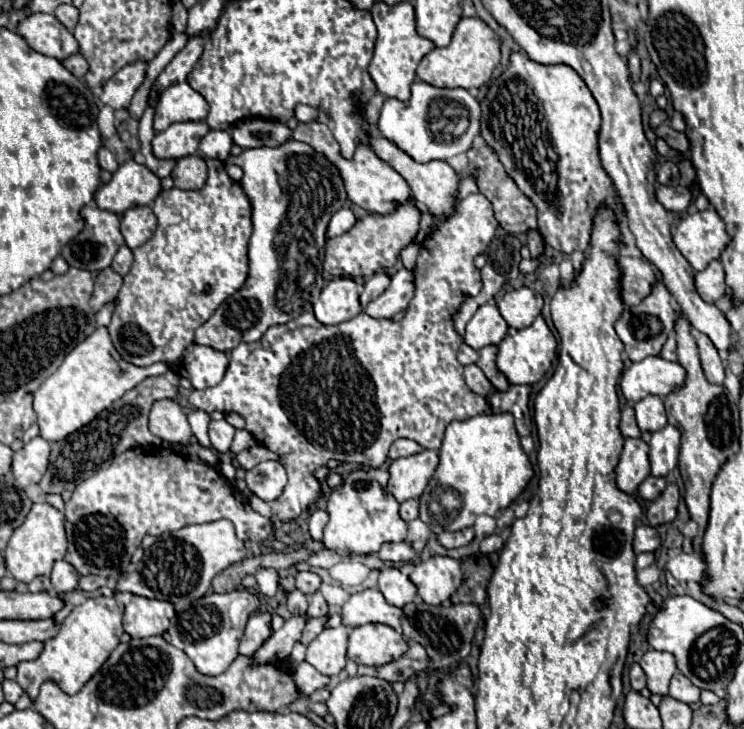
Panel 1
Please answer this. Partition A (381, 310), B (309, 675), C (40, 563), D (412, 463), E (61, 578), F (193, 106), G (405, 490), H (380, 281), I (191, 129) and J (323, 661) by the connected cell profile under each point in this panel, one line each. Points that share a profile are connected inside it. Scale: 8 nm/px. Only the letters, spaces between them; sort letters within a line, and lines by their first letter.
A
B
C
D G
E
F
H
I
J

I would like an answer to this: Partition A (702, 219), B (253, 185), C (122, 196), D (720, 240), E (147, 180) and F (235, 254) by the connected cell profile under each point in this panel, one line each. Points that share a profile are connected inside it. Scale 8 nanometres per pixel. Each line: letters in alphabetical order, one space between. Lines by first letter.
A D
B
C E
F

